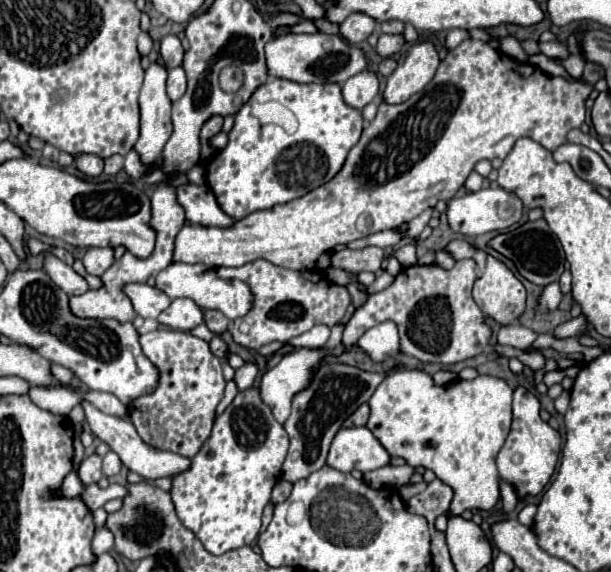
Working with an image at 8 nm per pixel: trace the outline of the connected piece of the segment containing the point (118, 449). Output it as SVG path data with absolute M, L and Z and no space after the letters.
M83 402L85 408L85 418L93 430L93 434L103 440L105 444L109 444L109 448L121 458L123 466L137 472L139 476L143 476L145 480L155 480L155 478L175 478L177 474L183 474L185 470L189 470L191 460L181 456L181 454L173 454L167 450L157 450L155 446L149 446L147 442L143 442L135 430L135 426L127 420L127 418L117 418L111 414L105 414L97 408L93 408L91 404Z

